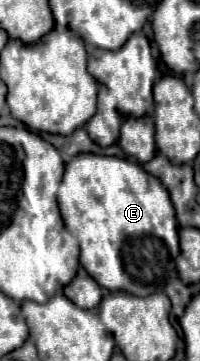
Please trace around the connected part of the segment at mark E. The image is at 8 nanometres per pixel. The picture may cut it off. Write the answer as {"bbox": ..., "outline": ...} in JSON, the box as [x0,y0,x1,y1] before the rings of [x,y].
{"bbox":[57,154,179,296],"outline":[[[79,154],[65,166],[57,202],[67,230],[79,240],[81,266],[101,288],[149,296],[175,274],[179,228],[173,204],[165,186],[137,162]]]}

